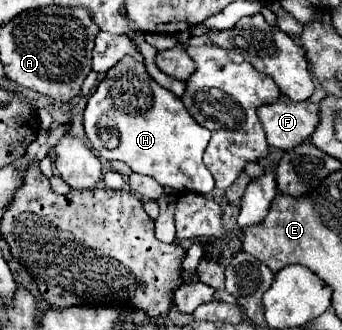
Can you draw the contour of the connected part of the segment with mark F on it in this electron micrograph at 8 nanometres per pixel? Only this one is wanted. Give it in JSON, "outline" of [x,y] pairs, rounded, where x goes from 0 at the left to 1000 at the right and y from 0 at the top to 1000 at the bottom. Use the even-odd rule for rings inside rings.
{"outline":[[[816,297],[798,315],[757,327],[757,364],[775,388],[787,442],[851,455],[880,430],[898,430],[933,370],[933,315],[909,303],[851,309]]]}

